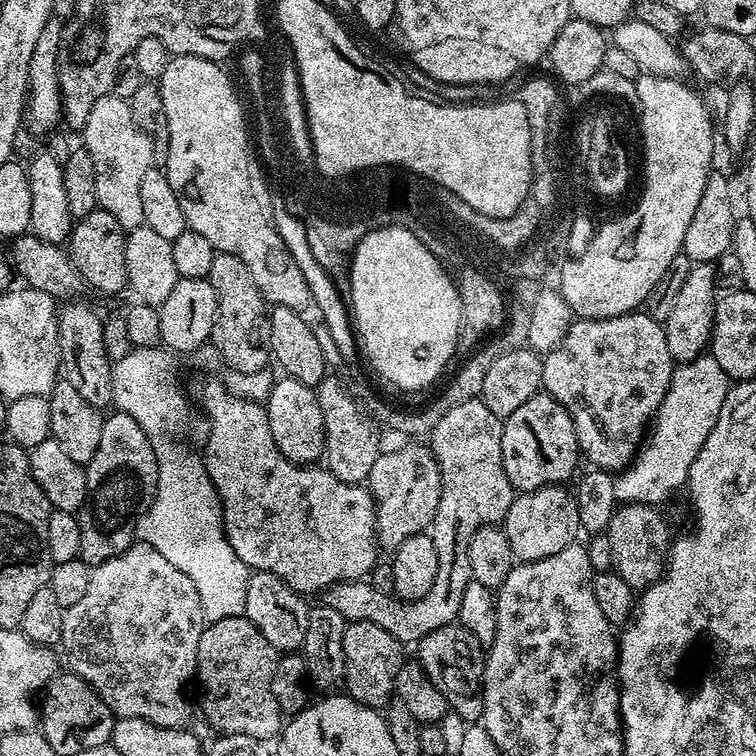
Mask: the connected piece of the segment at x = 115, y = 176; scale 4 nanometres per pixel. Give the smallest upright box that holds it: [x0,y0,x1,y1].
[82,94,153,230]

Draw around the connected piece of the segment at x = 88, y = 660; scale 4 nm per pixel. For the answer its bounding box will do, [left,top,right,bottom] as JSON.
[60,543,205,728]

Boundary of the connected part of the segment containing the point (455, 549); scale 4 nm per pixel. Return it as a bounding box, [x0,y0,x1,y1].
[323,398,514,646]

